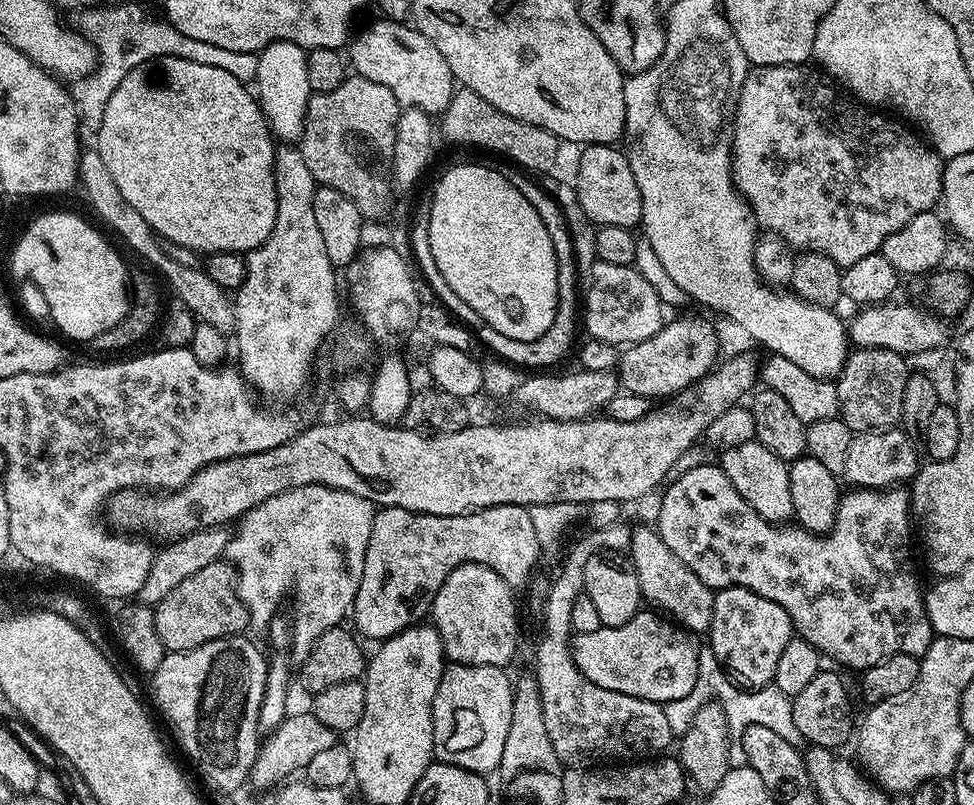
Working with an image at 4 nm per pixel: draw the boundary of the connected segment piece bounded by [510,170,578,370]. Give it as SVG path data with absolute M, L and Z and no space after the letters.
M516 170L516 173L510 176L510 183L513 189L517 184L520 187L516 191L524 188L522 192L528 192L528 197L524 200L530 208L540 211L536 213L538 218L548 220L544 228L552 228L550 242L552 243L552 255L560 252L560 258L554 262L558 266L558 302L554 305L552 321L550 326L544 329L541 336L534 340L528 340L528 346L520 346L520 350L524 352L524 361L530 362L530 370L548 370L551 364L556 364L568 351L572 348L572 343L576 340L576 328L578 332L578 292L576 296L576 248L572 245L572 232L568 229L568 220L564 217L564 212L560 209L560 204L545 189L543 183L538 182L535 188L532 185L536 183L531 175L525 174L523 171Z

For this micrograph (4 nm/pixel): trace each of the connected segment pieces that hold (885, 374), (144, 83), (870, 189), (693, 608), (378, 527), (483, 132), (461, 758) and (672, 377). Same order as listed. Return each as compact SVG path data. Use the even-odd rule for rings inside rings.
M856 348L849 351L844 369L835 381L838 390L840 419L850 426L853 434L879 432L893 427L902 414L906 382L910 367L901 353L885 348Z
M165 56L143 68L135 68L130 75L114 90L114 94L106 105L106 114L102 118L102 126L95 133L95 151L100 153L102 162L106 162L106 170L110 170L110 178L122 190L122 198L142 214L142 218L148 223L157 237L165 236L168 242L181 244L193 248L199 254L211 254L213 252L238 252L247 254L266 242L266 238L274 230L276 225L276 150L273 133L268 127L268 120L260 108L259 99L246 84L234 78L234 74L226 74L226 70L218 70L218 66L202 66L198 62L190 62L182 58L170 58Z
M765 64L753 67L749 71L746 82L740 88L740 100L736 104L732 134L732 179L736 182L736 189L744 195L748 205L752 207L757 225L765 233L778 234L793 250L826 254L826 258L830 258L843 270L854 266L854 262L859 262L870 254L880 252L886 238L902 230L902 226L906 226L910 218L923 212L933 211L937 207L942 196L945 161L938 155L936 149L921 139L907 123L899 124L898 121L883 116L880 113L883 111L873 110L847 95L839 96L827 79L819 80L810 69L811 67L803 64Z
M638 526L631 531L629 541L629 551L632 552L632 561L630 567L636 573L638 586L640 587L641 597L648 600L653 609L667 614L677 625L683 626L689 633L696 632L707 633L712 627L712 607L714 606L714 592L686 566L662 542L659 532L652 526ZM664 611L664 612L663 612ZM669 612L669 613L668 613Z
M499 504L496 508L465 512L462 516L431 516L401 508L380 508L372 517L362 582L350 609L350 620L356 623L355 631L361 637L369 636L375 642L389 640L413 624L421 623L431 613L434 598L450 570L463 564L481 564L499 574L512 589L520 590L531 578L540 555L542 549L528 508L518 504Z
M466 87L453 91L451 103L439 117L438 132L452 144L473 144L474 147L485 148L488 152L501 152L502 155L509 156L516 166L532 174L550 171L555 166L556 155L562 148L561 141L545 128L515 120L510 118L510 114L502 114L502 110L490 106L486 98L474 94Z
M452 664L445 667L442 682L438 682L438 694L434 694L434 756L439 763L453 764L471 772L489 774L496 772L502 762L502 750L506 747L506 734L510 734L512 717L513 681L509 673L494 666Z
M669 319L663 328L658 330L650 338L646 338L637 344L627 345L619 353L618 379L621 389L625 392L633 392L635 396L672 396L675 392L683 393L691 389L693 384L699 382L702 377L712 371L716 360L716 332L704 320L672 320Z

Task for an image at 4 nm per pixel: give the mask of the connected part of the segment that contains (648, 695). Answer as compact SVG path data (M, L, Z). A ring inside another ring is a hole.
M641 610L634 618L630 618L630 622L617 628L601 626L598 630L594 630L594 634L577 635L571 641L572 657L578 670L583 676L590 678L590 682L606 690L614 690L618 694L630 694L634 698L642 698L663 706L672 700L686 698L690 690L694 690L702 667L702 659L700 660L700 652L691 639L695 640L683 627L677 626L671 619L661 618L652 610Z

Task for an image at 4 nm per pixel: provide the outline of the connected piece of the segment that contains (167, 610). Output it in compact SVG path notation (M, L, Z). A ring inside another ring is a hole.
M221 558L179 582L160 604L155 605L156 629L168 652L194 650L211 640L239 636L249 627L248 610L236 589L236 570Z

